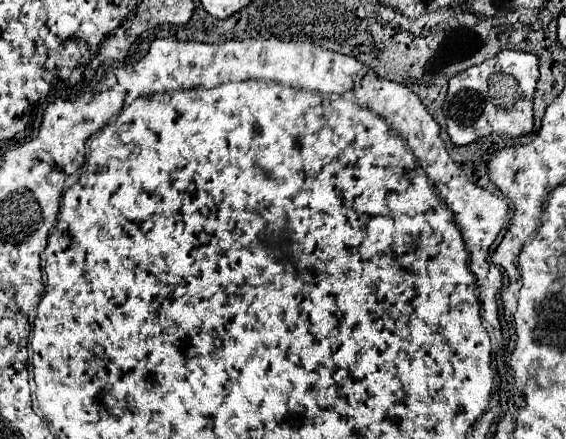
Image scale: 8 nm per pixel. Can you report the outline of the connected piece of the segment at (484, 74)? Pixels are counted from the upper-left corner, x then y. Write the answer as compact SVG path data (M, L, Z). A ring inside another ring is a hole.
M516 50L498 52L490 60L484 60L482 64L462 70L450 78L448 94L444 100L446 132L450 140L458 146L466 146L490 134L516 138L532 132L532 100L538 78L538 58L532 52Z

